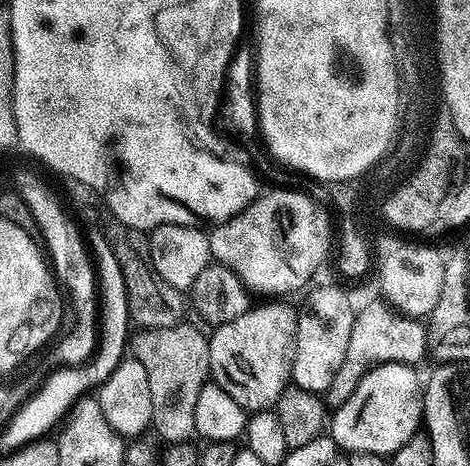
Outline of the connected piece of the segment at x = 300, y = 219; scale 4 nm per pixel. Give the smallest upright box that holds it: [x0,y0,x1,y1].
[209,187,331,295]

